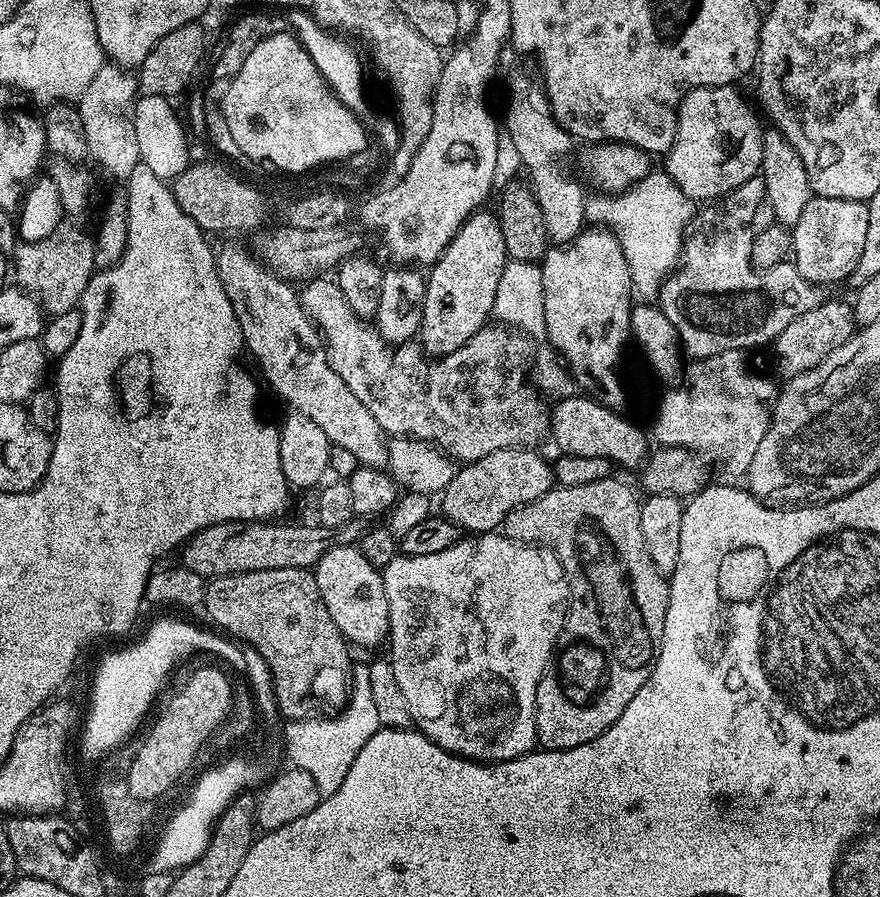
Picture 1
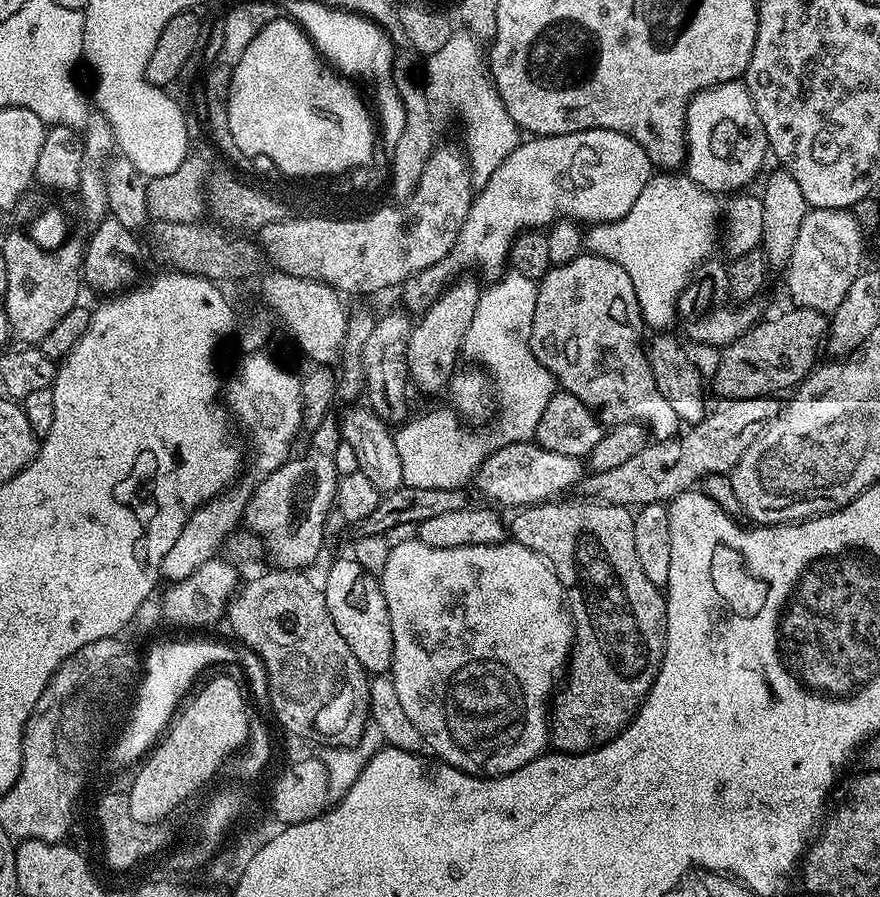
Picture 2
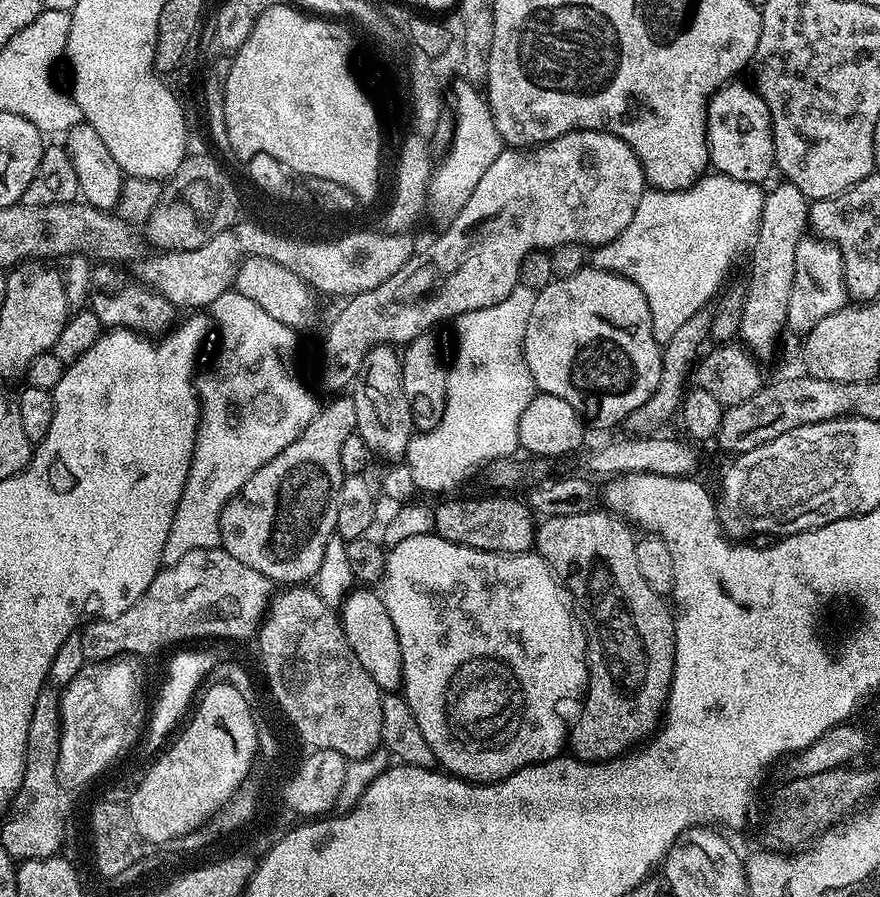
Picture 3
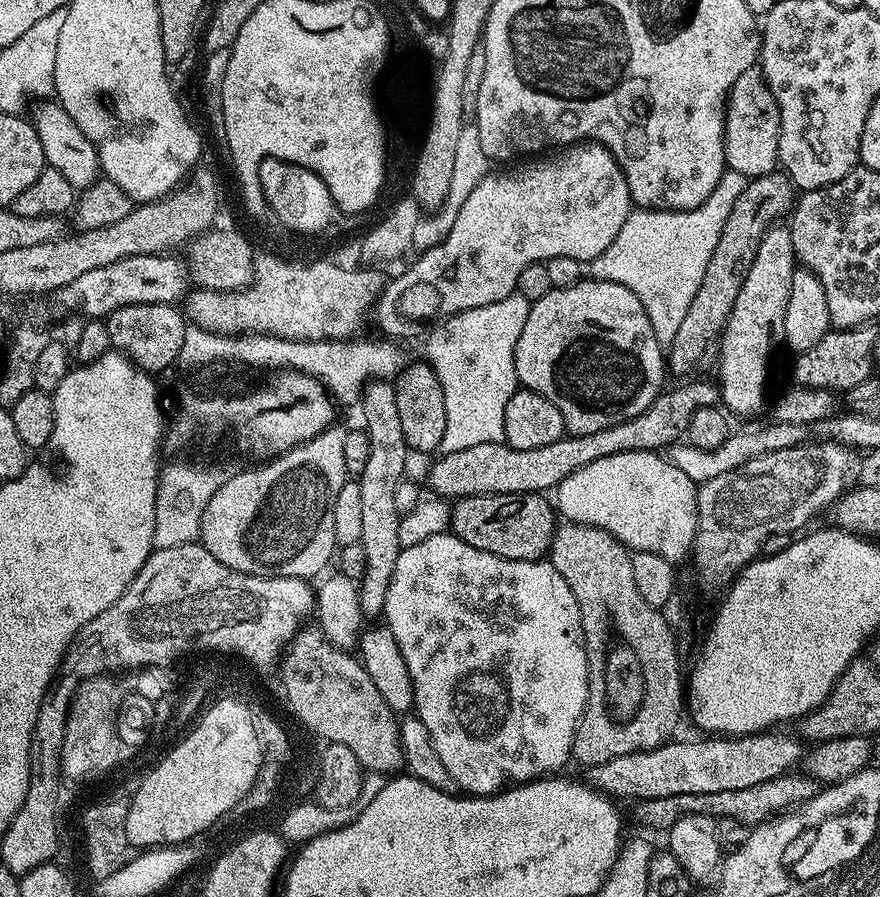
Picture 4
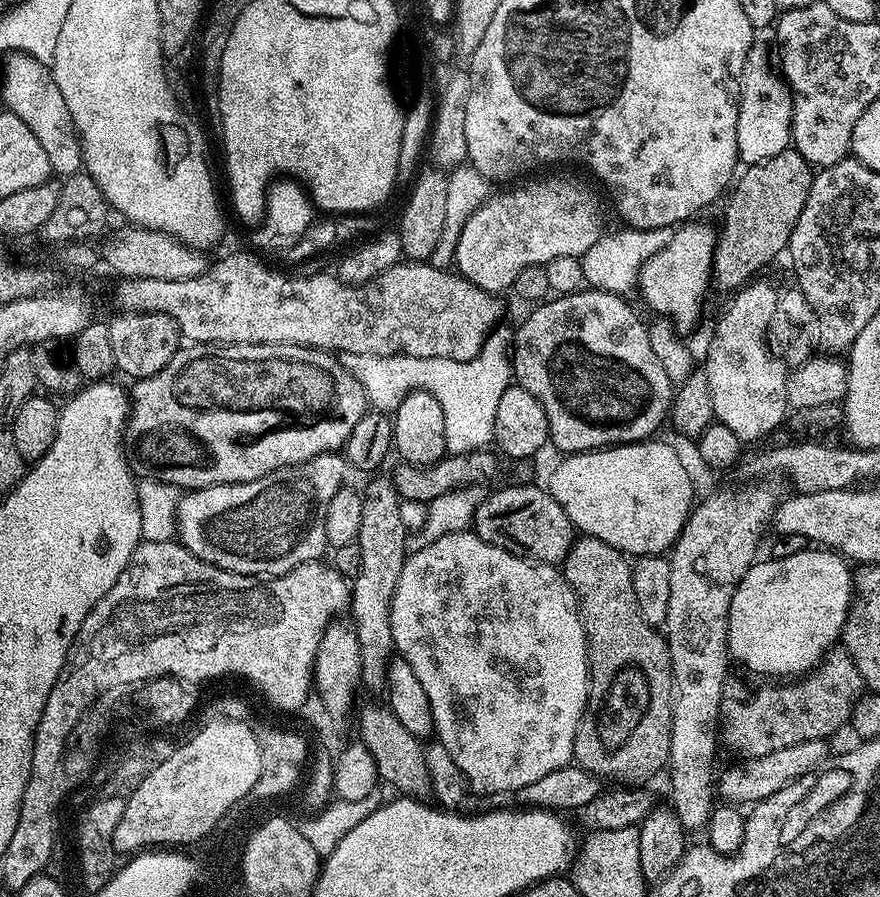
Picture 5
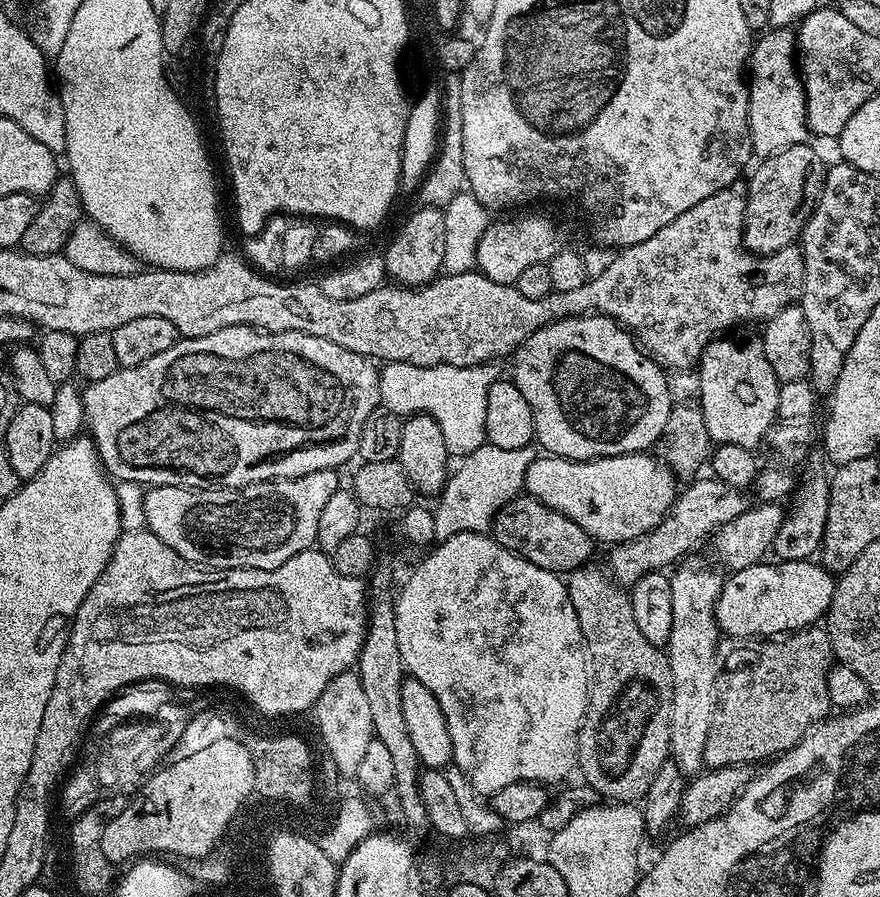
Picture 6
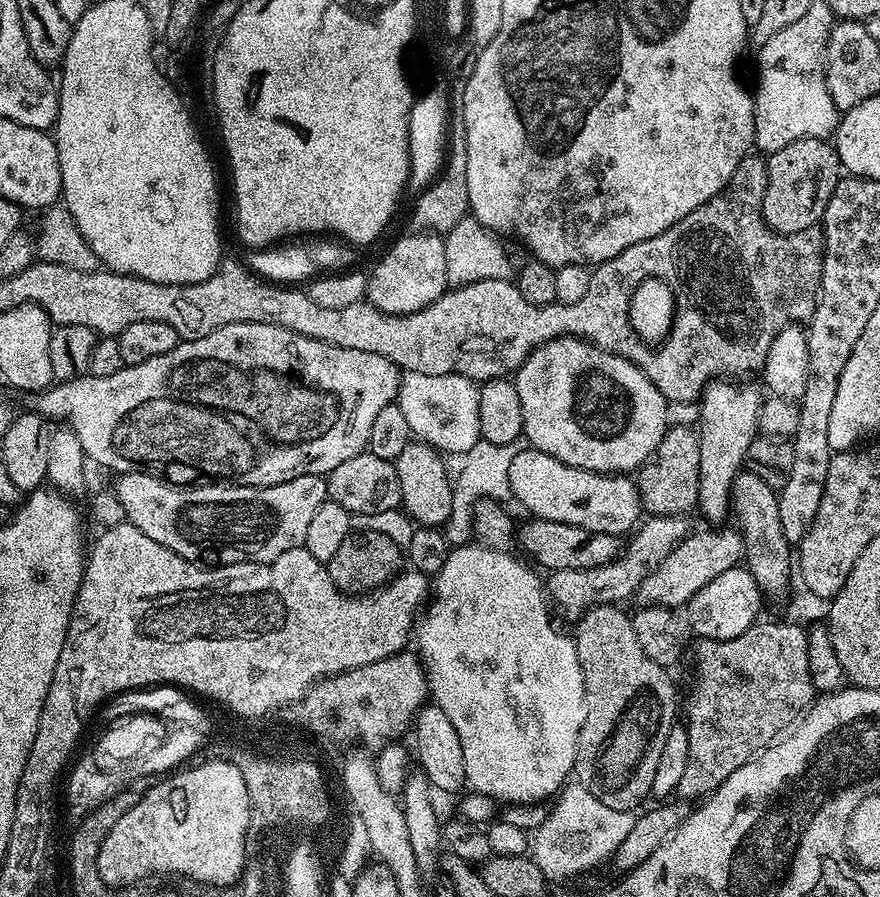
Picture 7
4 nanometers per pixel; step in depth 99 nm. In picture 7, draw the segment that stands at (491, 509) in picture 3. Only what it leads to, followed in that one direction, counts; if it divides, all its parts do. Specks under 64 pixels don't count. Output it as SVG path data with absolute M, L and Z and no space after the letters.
M528 518L524 525L519 525L518 544L519 540L524 547L523 555L533 565L541 569L548 568L549 573L558 570L590 570L594 566L606 566L622 551L621 541L616 536L605 532L587 532L585 528L570 526L566 522L550 522L535 518Z

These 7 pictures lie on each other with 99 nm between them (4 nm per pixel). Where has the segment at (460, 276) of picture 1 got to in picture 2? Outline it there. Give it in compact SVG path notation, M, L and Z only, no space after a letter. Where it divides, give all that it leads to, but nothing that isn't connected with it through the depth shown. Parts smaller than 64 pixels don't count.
M460 280L452 284L440 297L433 299L428 308L413 323L410 342L406 346L406 366L408 378L424 392L436 392L445 387L450 375L457 367L456 355L461 355L466 330L470 330L470 321L474 319L474 310L478 310L478 298L481 285L472 280Z

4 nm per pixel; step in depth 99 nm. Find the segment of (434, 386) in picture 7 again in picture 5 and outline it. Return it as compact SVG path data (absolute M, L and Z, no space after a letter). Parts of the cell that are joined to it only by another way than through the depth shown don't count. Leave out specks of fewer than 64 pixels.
M496 327L479 354L469 360L416 358L403 354L343 354L342 363L346 371L360 383L365 401L378 412L395 413L402 398L411 392L432 392L434 398L438 398L438 406L442 406L448 452L475 452L493 443L494 414L498 410L498 401L514 380L510 359L514 332L511 327L504 327Z

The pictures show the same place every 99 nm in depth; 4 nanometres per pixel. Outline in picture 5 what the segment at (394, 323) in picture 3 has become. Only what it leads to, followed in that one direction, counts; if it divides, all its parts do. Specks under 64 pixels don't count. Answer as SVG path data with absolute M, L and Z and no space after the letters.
M564 176L531 180L524 182L529 184L509 187L509 192L489 195L462 226L454 268L482 290L504 294L526 266L546 265L559 256L582 258L605 231L600 200L590 185Z

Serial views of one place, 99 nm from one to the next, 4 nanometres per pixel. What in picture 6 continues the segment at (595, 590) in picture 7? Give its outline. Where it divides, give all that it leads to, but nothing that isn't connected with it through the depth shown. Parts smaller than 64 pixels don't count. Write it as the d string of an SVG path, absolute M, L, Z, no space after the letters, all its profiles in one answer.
M715 478L700 479L693 479L685 487L689 488L685 492L683 489L677 495L676 501L672 503L672 509L665 514L662 522L658 522L658 526L654 526L638 538L615 545L609 551L612 553L608 556L606 568L617 584L631 586L638 582L638 578L642 578L646 574L671 569L673 565L683 561L691 553L688 551L695 544L702 543L704 539L705 543L716 529L721 528L726 522L730 522L730 518L738 518L738 514L744 511L746 501L740 497L743 496L741 489L731 488L726 482Z

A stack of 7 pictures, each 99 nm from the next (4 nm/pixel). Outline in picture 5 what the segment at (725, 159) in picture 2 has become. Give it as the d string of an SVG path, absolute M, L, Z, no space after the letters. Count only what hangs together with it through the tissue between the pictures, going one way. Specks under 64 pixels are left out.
M754 42L746 54L740 75L740 113L738 114L738 154L740 164L761 164L774 154L789 151L792 143L792 92L783 75L768 61L768 52Z

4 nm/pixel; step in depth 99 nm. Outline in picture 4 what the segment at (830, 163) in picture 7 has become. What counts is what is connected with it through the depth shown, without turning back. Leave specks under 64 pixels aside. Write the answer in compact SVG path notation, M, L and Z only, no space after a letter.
M780 170L749 179L742 194L738 194L738 202L734 202L734 210L730 210L730 218L726 218L726 226L722 228L722 238L718 238L718 246L714 246L710 262L706 262L702 286L698 286L694 302L690 302L686 309L686 315L674 334L674 342L666 345L666 368L671 375L673 372L676 376L687 377L687 372L695 369L698 358L702 358L706 346L710 346L723 332L734 298L738 298L738 290L742 290L742 282L746 282L746 274L750 274L750 266L754 266L754 254L758 254L762 238L777 222L783 221L793 207L794 185Z

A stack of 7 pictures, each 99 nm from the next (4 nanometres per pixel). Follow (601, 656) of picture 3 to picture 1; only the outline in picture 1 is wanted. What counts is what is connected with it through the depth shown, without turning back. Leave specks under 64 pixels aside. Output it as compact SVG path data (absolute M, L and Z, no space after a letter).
M616 479L586 482L586 486L566 486L565 488L554 486L546 494L542 494L542 498L518 506L513 512L508 512L504 516L503 535L517 540L519 544L534 544L547 548L558 558L564 571L564 577L568 579L570 603L564 622L564 631L556 640L556 650L550 664L550 670L544 673L544 677L536 687L536 742L541 749L550 752L561 752L562 750L570 750L574 746L582 746L586 742L598 738L598 734L602 734L610 726L614 726L614 722L618 722L622 710L626 710L626 706L634 698L634 694L638 694L638 690L642 690L646 678L650 678L656 663L656 656L660 652L662 634L666 626L669 581L662 574L658 574L658 566L654 566L654 562L650 562L650 554L646 551L646 542L642 542L641 497L638 498L632 493L630 485L623 484L622 481Z

